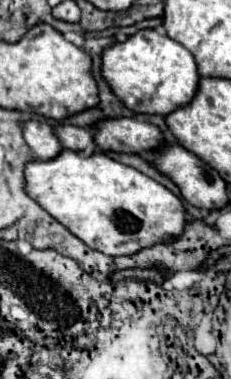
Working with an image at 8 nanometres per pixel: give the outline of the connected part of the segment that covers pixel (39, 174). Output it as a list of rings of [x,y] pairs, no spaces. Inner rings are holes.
[[[63,150],[53,160],[29,162],[25,166],[25,190],[71,234],[107,256],[129,256],[143,248],[175,242],[187,226],[179,196],[107,154],[83,158],[73,150]]]

